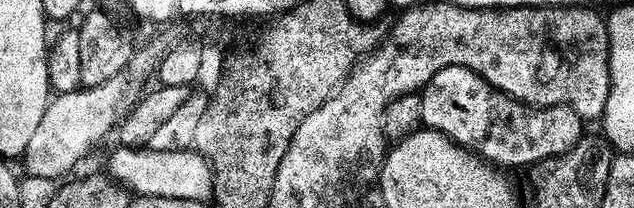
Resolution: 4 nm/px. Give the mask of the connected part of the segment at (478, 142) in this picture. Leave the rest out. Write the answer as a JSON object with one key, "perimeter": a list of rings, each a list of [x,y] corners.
{"perimeter":[[[465,66],[442,68],[442,72],[434,75],[424,87],[419,95],[418,105],[421,121],[425,127],[440,130],[447,138],[453,138],[461,145],[500,164],[505,164],[504,162],[517,162],[520,166],[526,166],[530,162],[542,164],[547,158],[556,158],[559,154],[574,148],[574,144],[578,144],[585,133],[585,119],[581,118],[575,106],[531,106],[518,98],[504,94],[499,88],[491,86],[483,76]]]}

